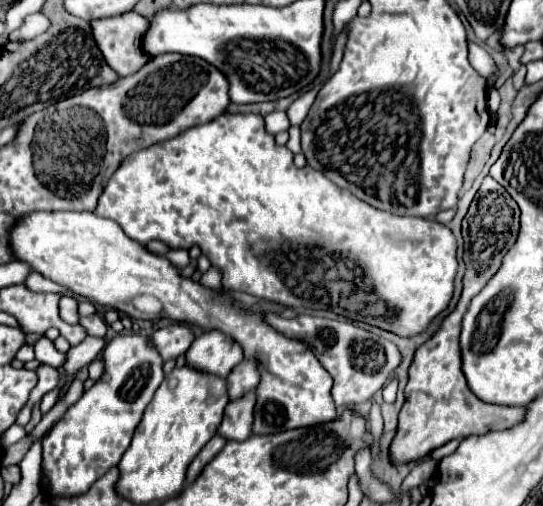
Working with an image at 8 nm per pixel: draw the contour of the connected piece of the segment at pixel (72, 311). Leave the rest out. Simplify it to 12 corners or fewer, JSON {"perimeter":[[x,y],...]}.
{"perimeter":[[70,295],[60,299],[60,317],[78,323],[78,301]]}

